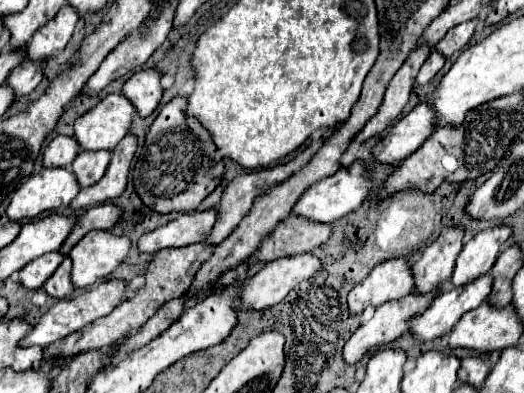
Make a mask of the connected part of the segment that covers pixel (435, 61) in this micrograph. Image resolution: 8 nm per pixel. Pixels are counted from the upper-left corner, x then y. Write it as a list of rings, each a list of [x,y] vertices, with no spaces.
[[[434,50],[434,52],[428,56],[428,60],[424,62],[424,66],[420,68],[416,82],[418,82],[418,84],[426,84],[428,80],[432,80],[432,78],[442,70],[444,62],[446,62],[446,58],[444,58],[440,52]]]

